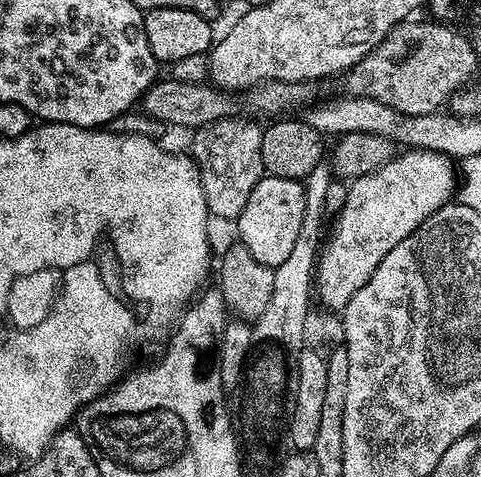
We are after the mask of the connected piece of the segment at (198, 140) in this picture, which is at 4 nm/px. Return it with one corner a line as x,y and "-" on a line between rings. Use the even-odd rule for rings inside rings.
243,116
222,118
198,127
191,138
189,157
199,170
199,179
205,192
207,209
219,218
237,220
249,204
249,192
265,176
261,160
261,136
264,127
255,122
246,122

